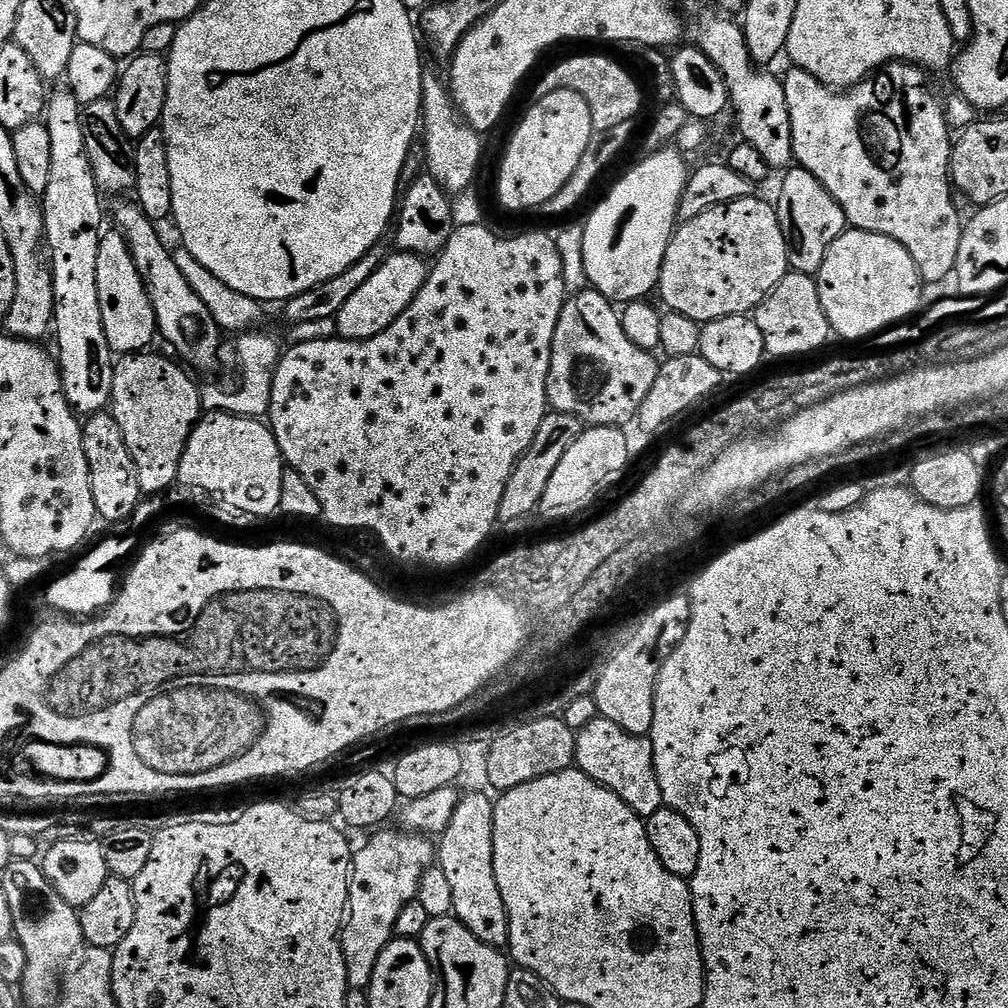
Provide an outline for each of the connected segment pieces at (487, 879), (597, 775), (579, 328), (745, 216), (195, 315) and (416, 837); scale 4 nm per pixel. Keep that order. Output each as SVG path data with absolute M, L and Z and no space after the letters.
M484 792L461 795L450 826L438 837L438 866L450 881L454 897L452 912L456 919L464 923L474 938L504 950L508 946L510 926L502 893L494 878L494 800Z
M603 718L594 719L576 733L575 767L606 790L618 794L618 798L622 798L622 802L626 802L626 806L630 806L630 810L634 810L634 814L638 814L641 818L653 816L658 809L665 807L662 786L658 786L658 774L654 770L652 741L648 736L635 736L622 730L622 726L614 726L614 722Z
M585 290L569 295L554 330L548 407L577 416L588 426L624 428L639 417L642 402L658 378L661 361L656 358L626 338L617 305L602 293Z
M755 195L743 196L741 200L732 200L728 204L719 204L702 214L698 214L698 218L683 221L677 227L676 231L672 234L671 242L668 243L666 258L662 262L662 270L660 271L658 296L664 299L665 305L663 304L663 307L665 309L677 312L678 314L686 314L686 318L694 318L703 326L718 318L755 313L756 307L772 293L774 286L778 286L778 282L782 282L784 275L790 271L788 267L788 243L786 242L786 238L782 238L782 226L778 222L778 214L775 207L769 201L767 204L764 200L756 199Z
M121 201L122 204L116 210L117 225L115 224L115 227L124 237L128 253L134 258L138 278L142 278L146 294L154 306L159 335L162 340L164 336L165 342L177 352L175 355L189 369L201 368L202 371L208 372L220 360L222 330L218 322L214 322L210 310L206 310L202 298L194 294L194 286L186 282L186 274L178 270L178 262L173 249L171 247L168 249L164 245L164 240L160 237L159 230L156 229L159 227L150 218L146 218L146 214L138 204L126 201Z
M388 830L369 835L372 837L361 848L355 849L352 871L348 877L348 917L340 933L340 945L344 951L348 986L352 990L366 990L372 984L374 966L378 966L382 950L394 939L394 922L398 919L398 914L402 914L403 908L416 899L422 874L434 864L434 844L427 835L411 830L384 831Z

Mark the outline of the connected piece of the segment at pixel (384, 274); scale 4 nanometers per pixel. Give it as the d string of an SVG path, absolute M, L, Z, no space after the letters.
M393 251L370 274L366 283L350 297L336 317L336 336L341 340L369 340L386 330L414 302L418 290L428 281L430 264L425 257Z

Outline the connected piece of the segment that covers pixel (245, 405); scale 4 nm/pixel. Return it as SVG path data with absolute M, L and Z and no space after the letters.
M265 330L239 333L236 340L236 368L240 371L240 388L219 388L216 384L200 388L200 406L205 413L229 412L235 416L264 418L268 415L270 394L274 390L274 374L282 355L280 340Z

